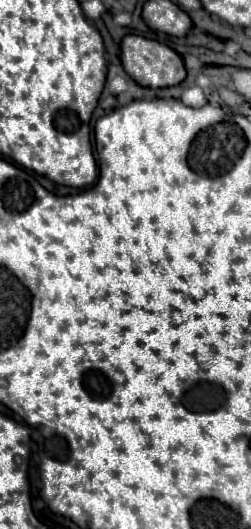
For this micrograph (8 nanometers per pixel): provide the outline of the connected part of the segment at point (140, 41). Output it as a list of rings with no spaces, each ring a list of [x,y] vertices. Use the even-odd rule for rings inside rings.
[[[140,35],[122,39],[120,61],[124,71],[142,87],[164,89],[178,85],[186,77],[182,57],[176,51]]]

